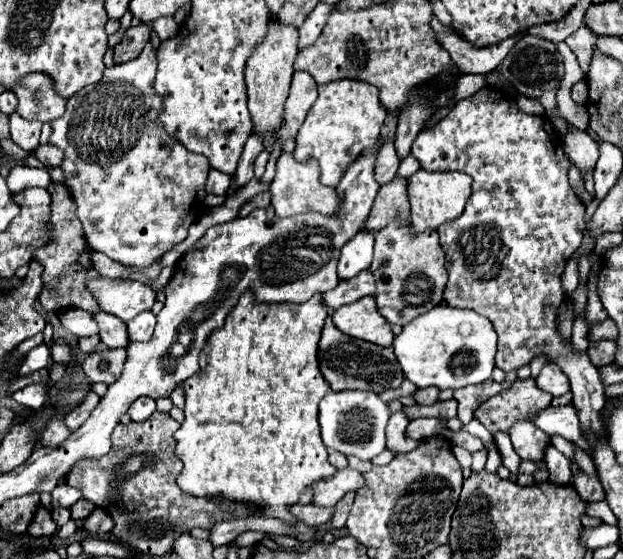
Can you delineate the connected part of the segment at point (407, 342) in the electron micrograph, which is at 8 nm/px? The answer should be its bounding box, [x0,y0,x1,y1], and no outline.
[393,305,497,389]

